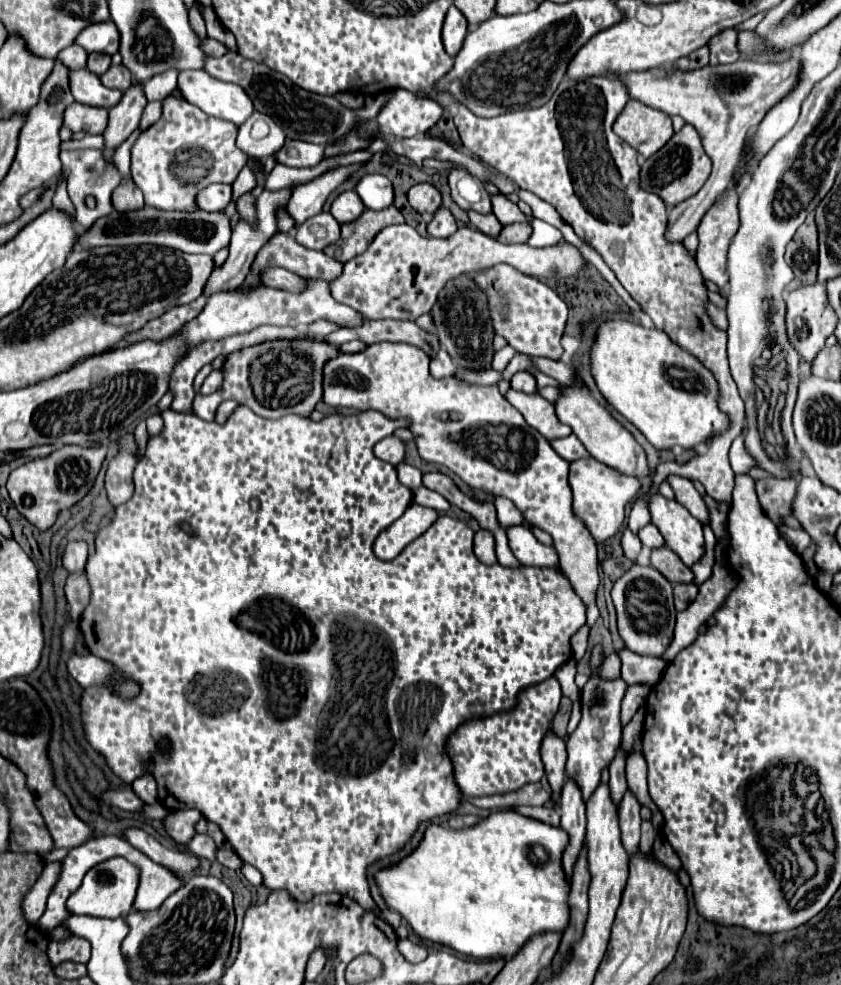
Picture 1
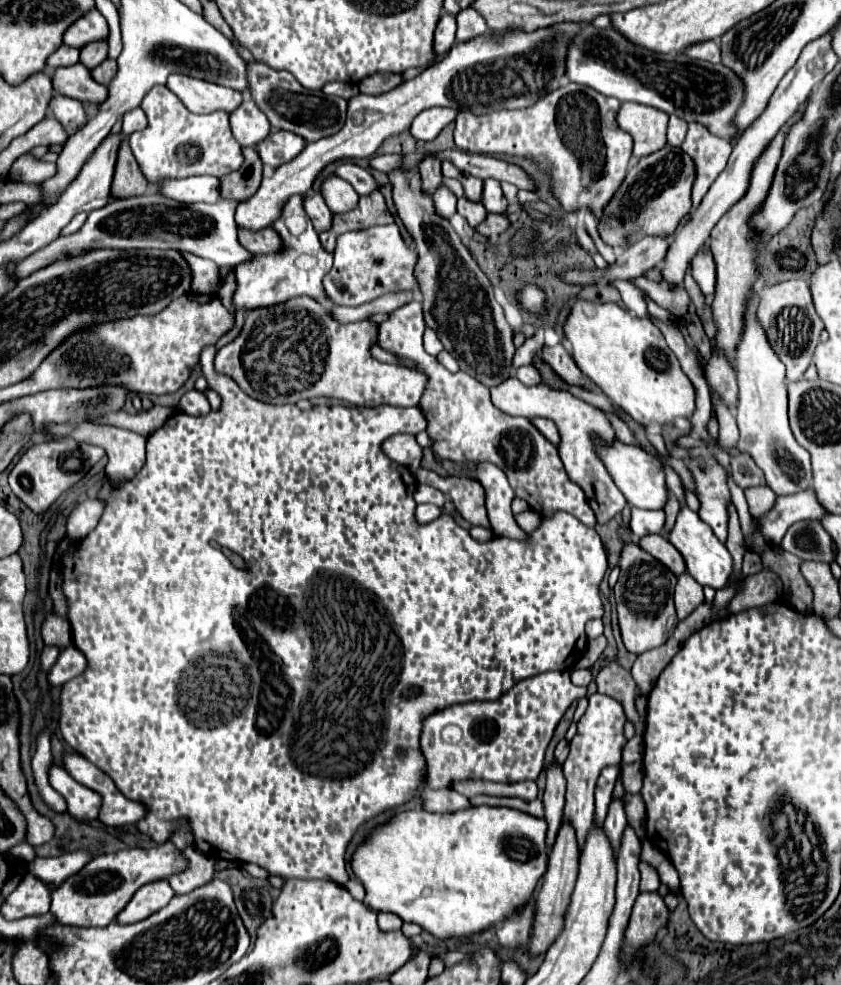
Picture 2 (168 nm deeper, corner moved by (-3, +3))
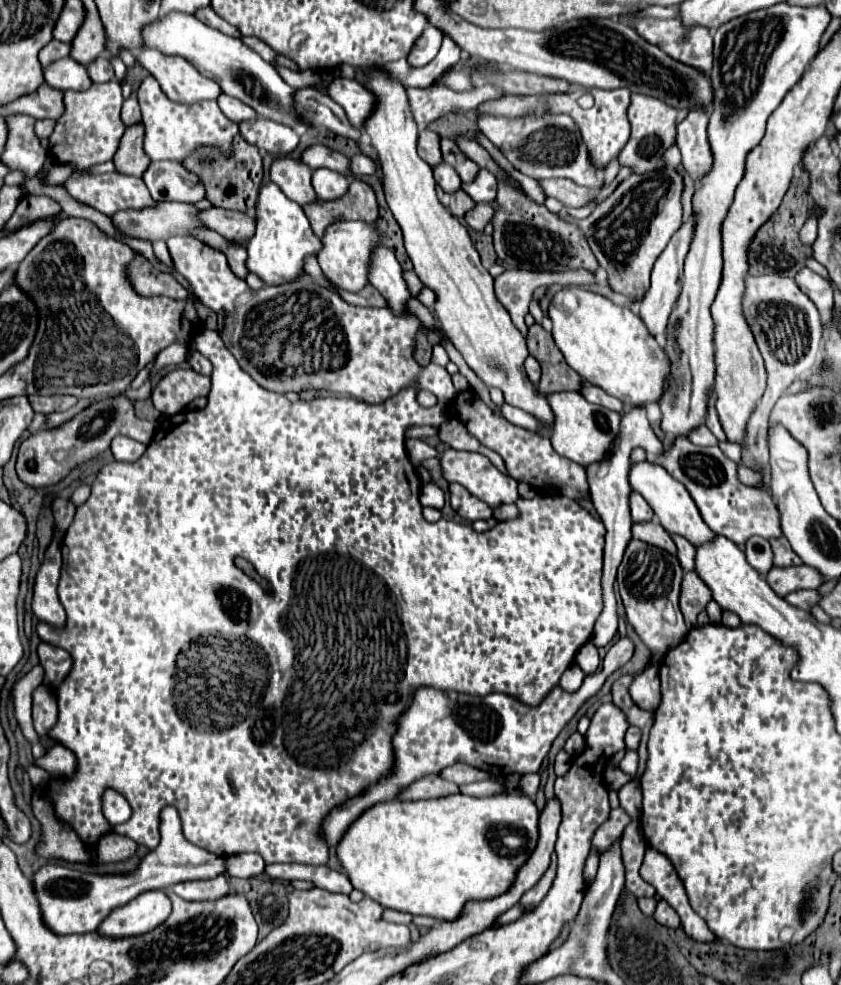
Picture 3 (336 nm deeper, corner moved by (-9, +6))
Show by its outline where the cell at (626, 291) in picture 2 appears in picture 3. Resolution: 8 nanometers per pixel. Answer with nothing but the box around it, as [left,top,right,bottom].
[688,425,718,446]

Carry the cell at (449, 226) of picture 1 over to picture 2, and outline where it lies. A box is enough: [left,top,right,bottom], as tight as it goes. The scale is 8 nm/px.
[434,185,456,219]

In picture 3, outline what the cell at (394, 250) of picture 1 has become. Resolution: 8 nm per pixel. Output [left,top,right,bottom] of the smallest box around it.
[318,222,382,292]

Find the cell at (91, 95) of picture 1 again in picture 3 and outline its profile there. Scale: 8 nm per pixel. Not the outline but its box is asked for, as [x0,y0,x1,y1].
[44,58,92,90]

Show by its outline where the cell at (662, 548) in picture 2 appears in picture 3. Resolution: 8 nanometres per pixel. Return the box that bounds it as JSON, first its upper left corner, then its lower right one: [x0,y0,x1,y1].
[632,520,676,554]

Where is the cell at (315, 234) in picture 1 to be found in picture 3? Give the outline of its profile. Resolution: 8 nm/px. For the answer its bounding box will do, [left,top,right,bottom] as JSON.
[270,156,316,204]

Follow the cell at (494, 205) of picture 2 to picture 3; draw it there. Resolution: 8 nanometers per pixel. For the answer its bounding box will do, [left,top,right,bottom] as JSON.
[462,168,496,202]

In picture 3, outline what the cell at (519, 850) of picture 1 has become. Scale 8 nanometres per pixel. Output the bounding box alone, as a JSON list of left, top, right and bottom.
[336,774,538,920]

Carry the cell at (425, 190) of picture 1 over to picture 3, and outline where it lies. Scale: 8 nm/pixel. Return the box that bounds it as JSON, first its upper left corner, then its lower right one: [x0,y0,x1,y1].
[418,128,442,166]

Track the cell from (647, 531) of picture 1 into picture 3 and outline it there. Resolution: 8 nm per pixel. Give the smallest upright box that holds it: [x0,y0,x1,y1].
[630,490,654,522]

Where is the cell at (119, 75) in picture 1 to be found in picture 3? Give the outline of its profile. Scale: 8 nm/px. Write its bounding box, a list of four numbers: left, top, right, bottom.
[86,56,114,82]

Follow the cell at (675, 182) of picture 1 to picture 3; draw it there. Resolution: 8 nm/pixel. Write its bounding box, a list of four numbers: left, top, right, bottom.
[572,166,682,300]

